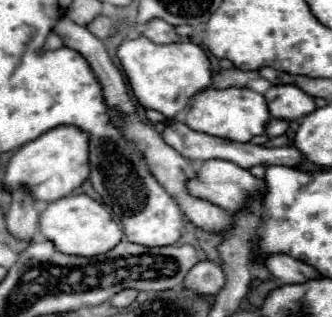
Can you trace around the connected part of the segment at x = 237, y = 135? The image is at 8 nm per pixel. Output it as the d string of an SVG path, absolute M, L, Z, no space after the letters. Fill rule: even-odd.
M228 87L228 89L202 89L192 97L192 103L186 111L186 125L194 131L230 139L230 141L240 141L246 143L256 135L264 133L266 123L270 121L268 105L264 95L252 91L252 89L238 89L238 87Z

